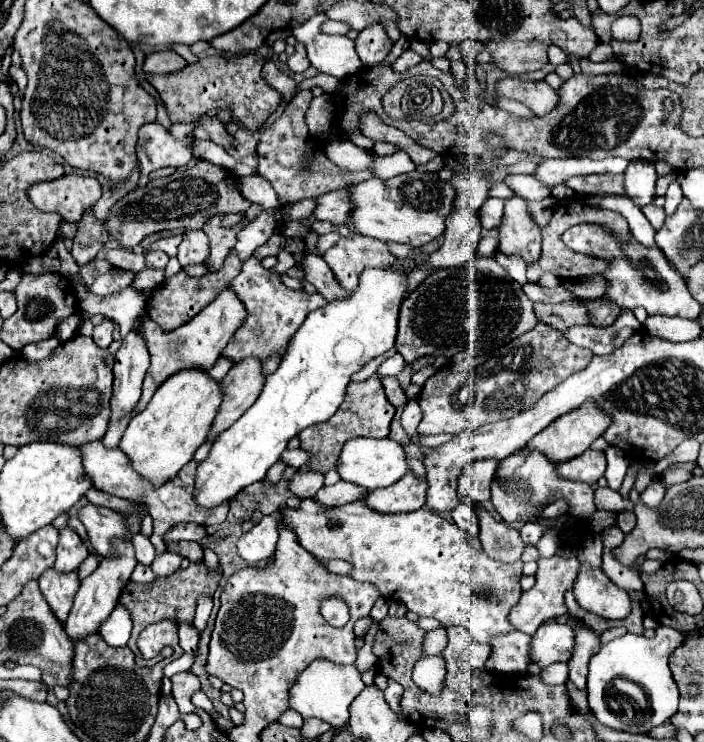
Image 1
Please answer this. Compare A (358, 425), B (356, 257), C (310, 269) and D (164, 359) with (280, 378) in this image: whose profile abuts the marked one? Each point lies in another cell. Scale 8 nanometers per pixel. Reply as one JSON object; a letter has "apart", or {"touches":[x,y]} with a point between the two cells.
{"A":{"touches":[330,416]},"B":{"touches":[364,270]},"C":{"touches":[340,298]},"D":"apart"}

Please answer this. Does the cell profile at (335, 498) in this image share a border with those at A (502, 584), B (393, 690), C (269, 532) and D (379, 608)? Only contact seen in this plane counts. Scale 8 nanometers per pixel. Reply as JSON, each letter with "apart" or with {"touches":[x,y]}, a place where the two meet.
{"A":{"touches":[335,506]},"B":"apart","C":"apart","D":"apart"}

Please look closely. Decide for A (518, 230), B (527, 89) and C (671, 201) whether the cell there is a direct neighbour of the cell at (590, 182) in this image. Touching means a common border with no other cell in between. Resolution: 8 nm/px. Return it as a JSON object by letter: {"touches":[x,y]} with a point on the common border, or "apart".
{"A":"apart","B":"apart","C":"apart"}

